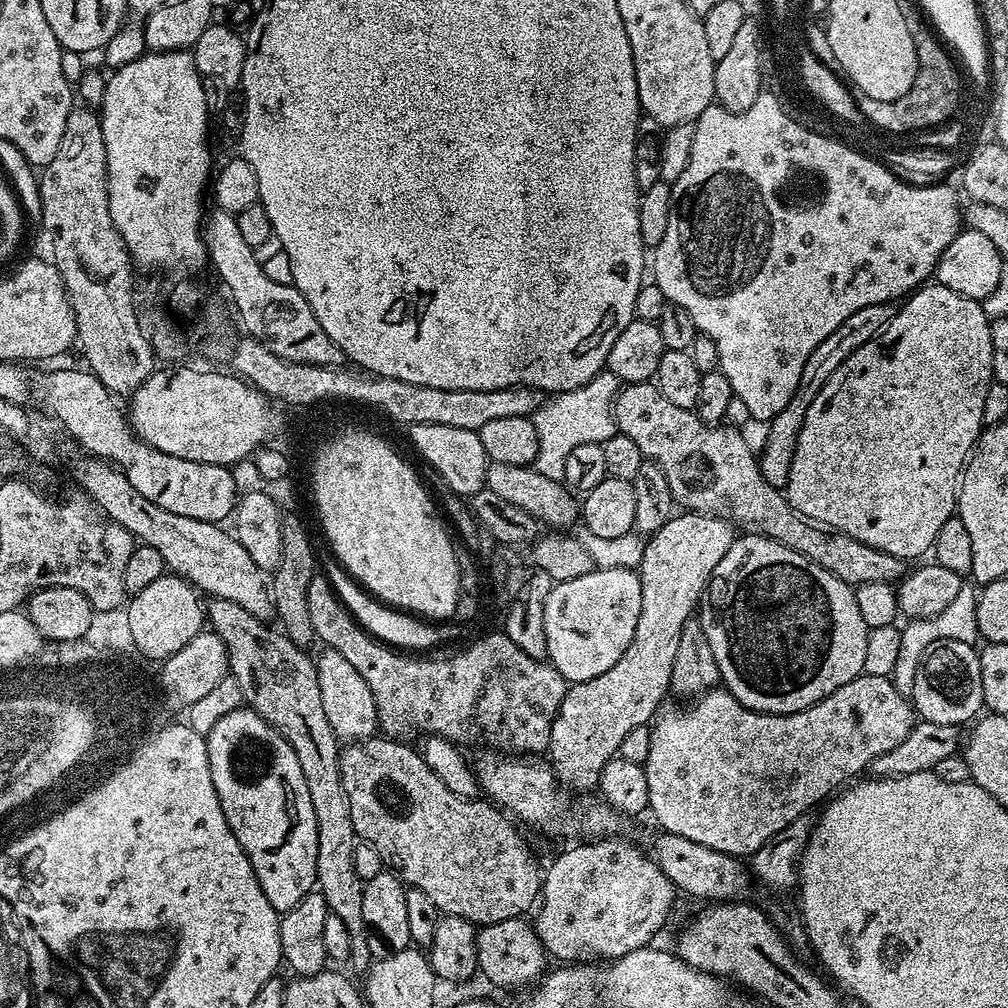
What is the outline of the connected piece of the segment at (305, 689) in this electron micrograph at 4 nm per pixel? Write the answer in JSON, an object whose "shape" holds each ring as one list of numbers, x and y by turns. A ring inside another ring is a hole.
{"shape":[[218,598,208,603,207,623,227,647,229,673,238,684,243,701,287,738,298,757,318,830,317,887,326,898,331,915,340,918,350,933,349,966,358,976,363,975,374,957,369,948,371,937,362,918,363,881,354,870,358,837,350,819,349,799,342,786,340,742,322,707,315,659,308,656,305,649,294,645,283,631,270,628,271,625,238,603]]}

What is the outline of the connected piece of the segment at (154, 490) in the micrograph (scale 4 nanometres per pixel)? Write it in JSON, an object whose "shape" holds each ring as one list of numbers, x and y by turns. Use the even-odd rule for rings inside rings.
{"shape":[[140,439,136,444,136,452,120,452,120,460,124,456,136,456,124,476,150,502,162,506,162,510,170,510,170,514,182,514,182,518,198,518,202,522,220,524,236,511,238,489,232,477,231,467,222,464,199,464,182,458,174,458,170,454,162,454,156,448]]}

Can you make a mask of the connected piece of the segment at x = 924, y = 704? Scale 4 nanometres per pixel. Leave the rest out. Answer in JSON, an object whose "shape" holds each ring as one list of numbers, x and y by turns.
{"shape":[[953,640,931,644,920,660,910,700,915,715,926,722,964,726,975,721,984,708,979,651,971,644]]}

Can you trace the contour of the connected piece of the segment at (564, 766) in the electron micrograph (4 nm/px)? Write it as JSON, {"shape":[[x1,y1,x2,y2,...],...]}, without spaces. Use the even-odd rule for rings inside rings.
{"shape":[[691,510,681,513,681,516,680,513,673,515,666,522,666,526,662,526,662,530,647,537,638,569,642,582,642,614,638,614,638,626,634,630,634,638,630,638,630,646,626,646,626,654,622,654,622,658,618,658,618,662,614,662,614,666,610,666,606,674,598,674,598,678,571,685,558,706,558,714,550,730,546,756,557,780,569,790,580,794,591,793,600,783,600,775,606,762,610,762,610,758,619,753,622,738,626,738,626,734,630,734,634,726,648,724,661,711,660,703,663,702,664,695,669,695,672,687,674,657,678,651,682,626,693,619,695,612,692,611,695,608,697,611,705,595,714,574,714,566,718,566,718,562,726,558,726,550,730,550,738,535,737,529,725,517]]}

